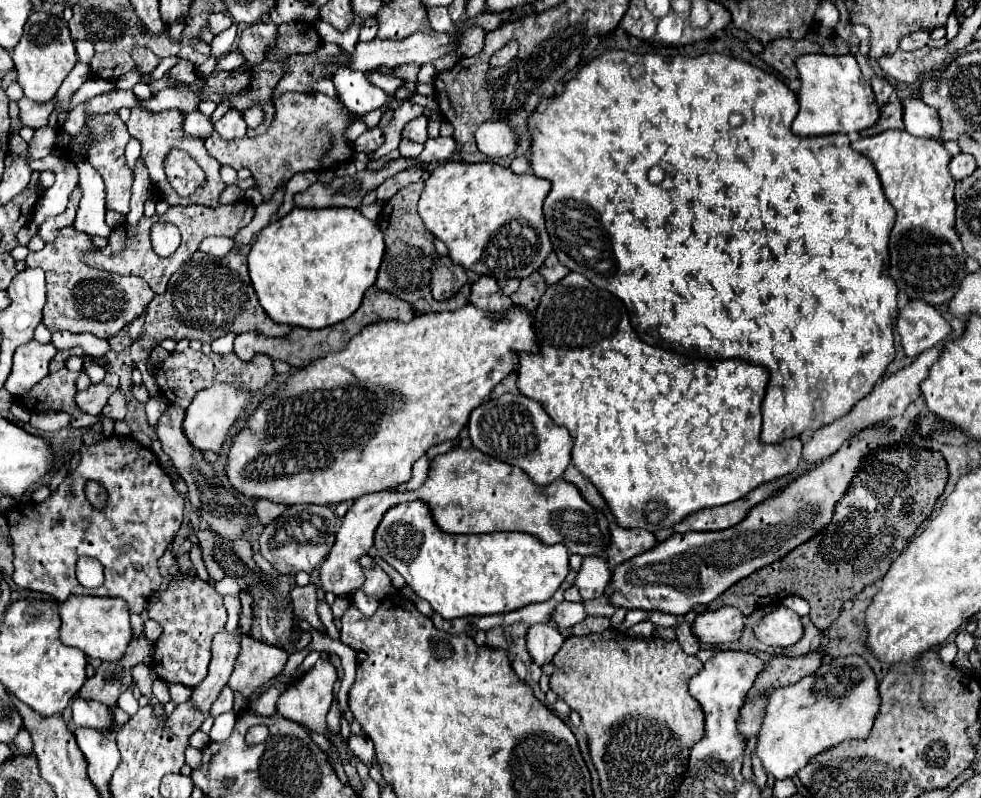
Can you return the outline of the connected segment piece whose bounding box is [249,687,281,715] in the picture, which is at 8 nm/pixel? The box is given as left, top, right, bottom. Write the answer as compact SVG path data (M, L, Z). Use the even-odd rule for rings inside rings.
M271 687L267 693L261 695L261 699L257 699L255 703L249 703L249 707L259 715L273 715L275 713L275 701L277 701L279 693L281 691L277 687Z

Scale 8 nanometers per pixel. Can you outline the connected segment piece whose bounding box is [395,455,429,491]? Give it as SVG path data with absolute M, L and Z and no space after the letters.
M427 456L419 457L419 459L415 461L415 465L413 465L413 477L409 479L409 483L399 485L399 487L395 487L395 489L401 489L401 491L417 489L417 487L425 481L425 477L427 477L427 467L429 467L429 459L427 459Z

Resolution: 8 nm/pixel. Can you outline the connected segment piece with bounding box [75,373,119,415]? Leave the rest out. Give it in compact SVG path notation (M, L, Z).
M107 373L101 383L95 383L85 391L77 391L75 397L77 407L89 415L99 415L111 393L117 391L117 387L119 387L119 377L115 373Z

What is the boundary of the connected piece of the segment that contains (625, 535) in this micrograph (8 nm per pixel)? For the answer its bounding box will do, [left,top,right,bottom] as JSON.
[605,521,657,565]

